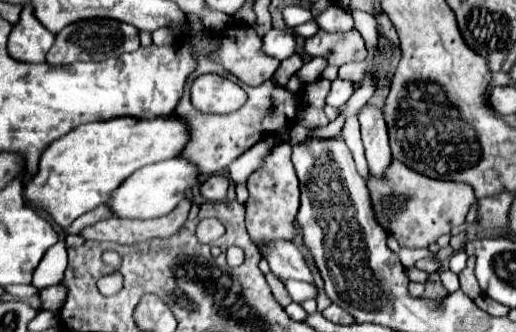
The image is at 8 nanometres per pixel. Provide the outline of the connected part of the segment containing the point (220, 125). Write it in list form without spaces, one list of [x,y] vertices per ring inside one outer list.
[[[196,33],[190,37],[190,41],[196,45],[198,49],[198,67],[196,71],[202,73],[222,73],[224,77],[236,81],[246,93],[248,93],[248,101],[246,105],[236,111],[236,113],[204,113],[200,109],[196,109],[190,101],[190,83],[194,81],[194,73],[188,77],[188,83],[186,83],[186,91],[184,91],[184,97],[182,101],[178,103],[176,107],[176,113],[182,115],[186,121],[188,121],[188,127],[190,127],[190,143],[184,147],[182,155],[190,161],[194,161],[200,171],[204,175],[214,175],[214,173],[222,173],[228,169],[228,165],[240,157],[244,151],[248,151],[252,145],[256,145],[266,133],[274,135],[278,133],[280,129],[288,129],[292,127],[296,121],[298,121],[298,115],[302,113],[302,109],[306,107],[306,101],[302,95],[298,93],[290,93],[284,85],[276,83],[274,79],[268,79],[264,85],[258,85],[258,87],[250,87],[250,85],[244,85],[242,81],[238,81],[234,75],[226,73],[218,63],[214,61],[208,61],[210,59],[210,51],[214,49],[214,45],[210,45],[212,41],[206,37],[206,33]]]

